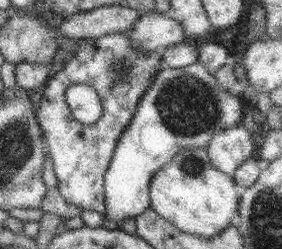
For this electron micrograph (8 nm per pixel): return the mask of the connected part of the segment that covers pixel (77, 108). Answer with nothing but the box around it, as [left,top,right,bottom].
[65,84,102,124]

